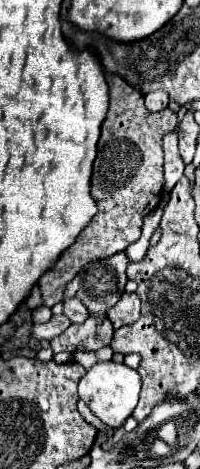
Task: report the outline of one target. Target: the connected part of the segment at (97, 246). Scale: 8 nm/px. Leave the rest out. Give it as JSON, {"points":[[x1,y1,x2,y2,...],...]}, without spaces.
{"points":[[106,72,106,82,110,86,110,108,102,124,92,174,92,196,98,204,98,214,92,218,88,228,84,228,78,240,60,256,56,266,40,278,40,292,48,308,64,300,64,288,76,276,76,272,84,268,84,264,108,258,136,242,140,238,142,218,158,208,162,200,162,136,176,130,176,114,168,108,156,114,148,112,144,106,144,96,116,74]]}

